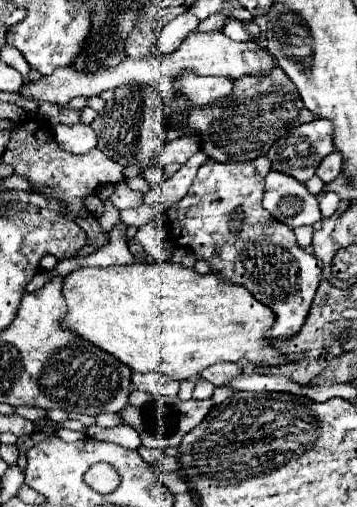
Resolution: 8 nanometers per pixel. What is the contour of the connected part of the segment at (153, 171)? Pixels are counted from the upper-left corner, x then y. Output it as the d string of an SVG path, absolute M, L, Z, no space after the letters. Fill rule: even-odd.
M147 167L141 175L149 181L149 185L151 185L151 187L157 187L159 183L163 183L163 181L167 179L167 177L163 175L163 169L159 169L159 167Z

